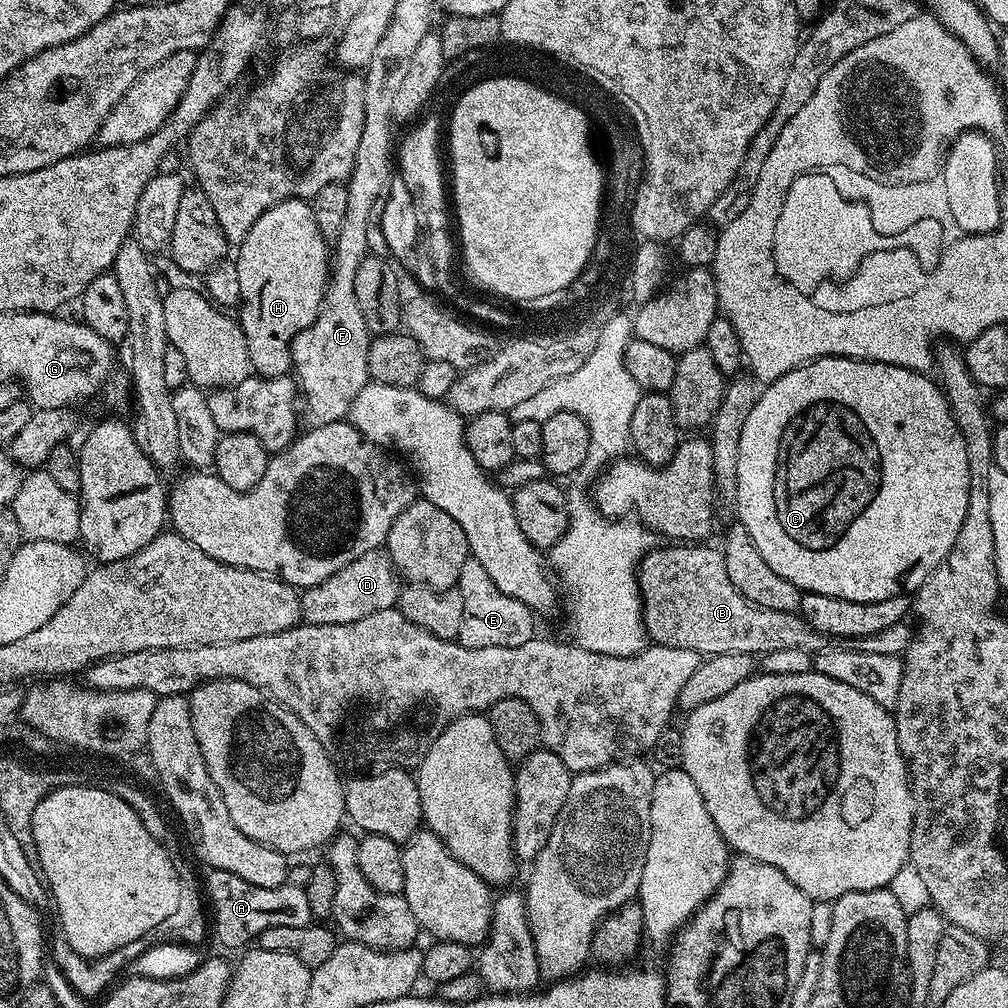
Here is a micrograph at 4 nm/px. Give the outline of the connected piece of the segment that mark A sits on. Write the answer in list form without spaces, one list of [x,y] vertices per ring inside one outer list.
[[[212,870],[207,874],[206,900],[210,905],[210,928],[213,933],[216,931],[217,942],[228,948],[243,949],[251,945],[262,930],[270,926],[306,926],[313,923],[310,898],[305,889],[290,883],[273,888],[254,886],[250,882],[242,882],[238,874],[230,874],[226,870]]]

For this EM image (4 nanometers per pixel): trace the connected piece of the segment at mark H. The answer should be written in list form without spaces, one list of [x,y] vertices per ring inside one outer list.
[[[287,200],[286,202],[278,202],[270,210],[266,210],[266,214],[262,214],[262,218],[258,218],[258,222],[254,222],[254,226],[246,234],[246,238],[240,241],[238,251],[240,253],[234,257],[236,265],[236,273],[238,274],[238,286],[240,287],[240,302],[238,313],[238,323],[244,332],[244,337],[248,340],[248,349],[250,350],[250,362],[252,363],[252,371],[255,375],[262,377],[269,376],[286,376],[289,375],[292,366],[292,340],[302,330],[306,330],[314,322],[314,318],[320,309],[320,303],[324,297],[324,287],[328,285],[328,274],[330,271],[330,244],[329,241],[318,230],[318,222],[312,213],[312,205],[307,200]]]

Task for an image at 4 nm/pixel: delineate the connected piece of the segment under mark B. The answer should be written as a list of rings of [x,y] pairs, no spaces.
[[[684,542],[668,547],[672,548],[657,546],[646,553],[636,574],[644,625],[652,644],[694,650],[704,658],[718,654],[750,654],[762,658],[774,650],[806,650],[815,654],[826,647],[826,637],[821,632],[815,632],[796,612],[766,610],[738,594],[738,590],[734,590],[734,582],[730,582],[730,574],[726,574],[724,554],[719,547],[689,546]]]

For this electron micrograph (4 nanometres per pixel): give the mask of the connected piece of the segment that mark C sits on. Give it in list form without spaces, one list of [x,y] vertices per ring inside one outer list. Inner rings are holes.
[[[819,356],[816,360],[810,360],[807,364],[801,364],[800,367],[782,374],[782,378],[771,381],[765,387],[768,389],[765,392],[763,389],[757,395],[756,405],[750,410],[750,416],[746,419],[746,424],[743,427],[741,445],[738,449],[737,488],[734,497],[734,503],[736,503],[735,519],[742,526],[746,526],[746,534],[750,534],[750,538],[754,538],[754,546],[758,546],[758,554],[762,554],[762,558],[766,558],[767,564],[777,574],[782,574],[782,578],[794,582],[794,586],[798,586],[801,593],[826,594],[834,598],[846,598],[850,602],[862,602],[863,604],[912,594],[922,586],[922,582],[926,582],[929,574],[950,554],[950,546],[954,546],[954,538],[958,538],[958,530],[962,530],[962,518],[966,518],[966,506],[970,494],[970,470],[966,462],[966,442],[962,442],[960,427],[956,424],[956,417],[952,414],[948,397],[944,395],[941,385],[935,379],[932,381],[932,378],[931,375],[922,372],[915,372],[909,368],[894,366],[893,364],[880,364],[876,360],[851,360],[848,356]]]

